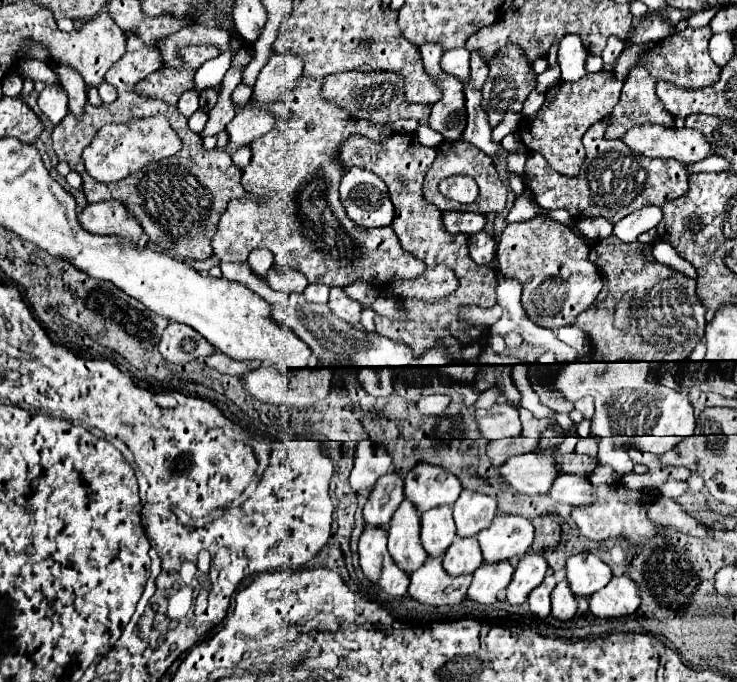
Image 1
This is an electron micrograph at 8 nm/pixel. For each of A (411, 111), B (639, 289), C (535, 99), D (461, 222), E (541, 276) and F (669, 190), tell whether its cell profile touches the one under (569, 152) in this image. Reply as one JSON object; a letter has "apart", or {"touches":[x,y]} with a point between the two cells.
{"A":"apart","B":"apart","C":{"touches":[538,109]},"D":"apart","E":"apart","F":{"touches":[584,152]}}

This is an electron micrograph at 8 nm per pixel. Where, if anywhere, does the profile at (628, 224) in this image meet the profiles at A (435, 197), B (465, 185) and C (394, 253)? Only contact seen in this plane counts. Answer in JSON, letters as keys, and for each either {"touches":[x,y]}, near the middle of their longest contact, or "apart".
{"A":"apart","B":"apart","C":"apart"}

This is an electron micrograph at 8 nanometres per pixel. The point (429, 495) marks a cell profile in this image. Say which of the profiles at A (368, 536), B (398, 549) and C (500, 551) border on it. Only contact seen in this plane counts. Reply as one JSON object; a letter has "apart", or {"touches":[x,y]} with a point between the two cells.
{"A":"apart","B":{"touches":[413,505]},"C":"apart"}

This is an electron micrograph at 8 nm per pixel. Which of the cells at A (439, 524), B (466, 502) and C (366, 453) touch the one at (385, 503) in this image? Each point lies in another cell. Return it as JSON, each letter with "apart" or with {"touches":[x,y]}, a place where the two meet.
{"A":"apart","B":"apart","C":{"touches":[380,477]}}

